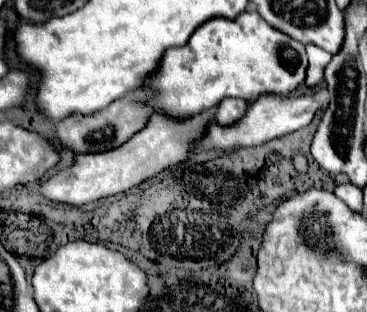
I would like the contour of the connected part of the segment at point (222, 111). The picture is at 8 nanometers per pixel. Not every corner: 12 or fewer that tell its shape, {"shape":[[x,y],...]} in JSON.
{"shape":[[224,98],[218,104],[214,120],[234,124],[248,106],[240,98]]}

